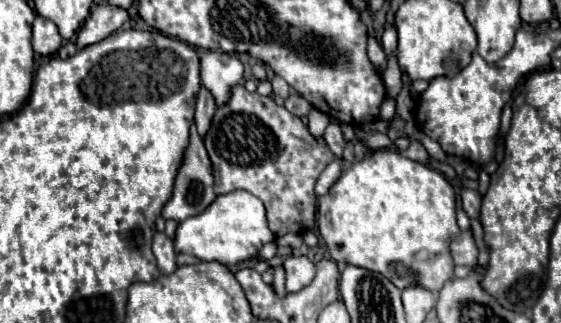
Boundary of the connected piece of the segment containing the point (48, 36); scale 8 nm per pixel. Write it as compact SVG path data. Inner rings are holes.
M36 16L32 26L32 46L34 46L34 52L42 56L50 56L58 52L58 48L62 46L62 36L52 20Z

